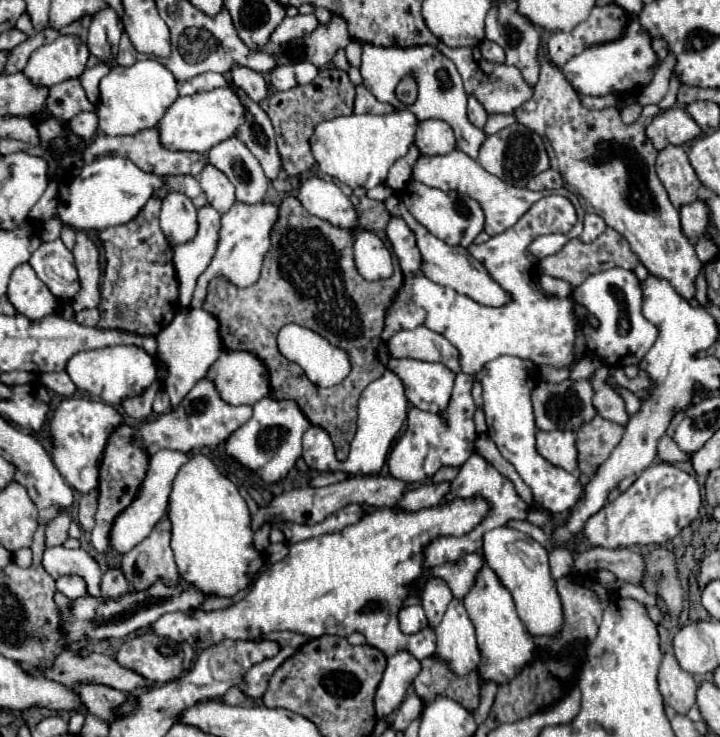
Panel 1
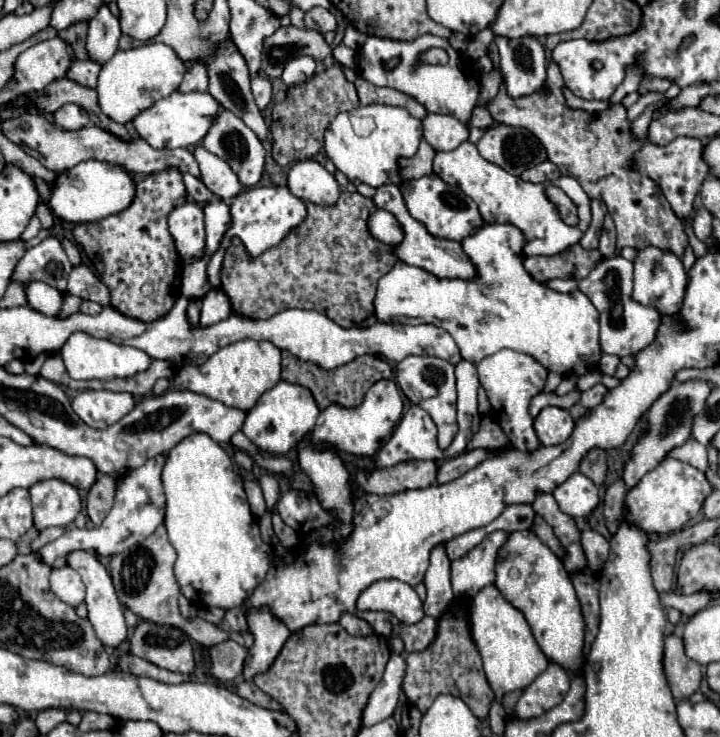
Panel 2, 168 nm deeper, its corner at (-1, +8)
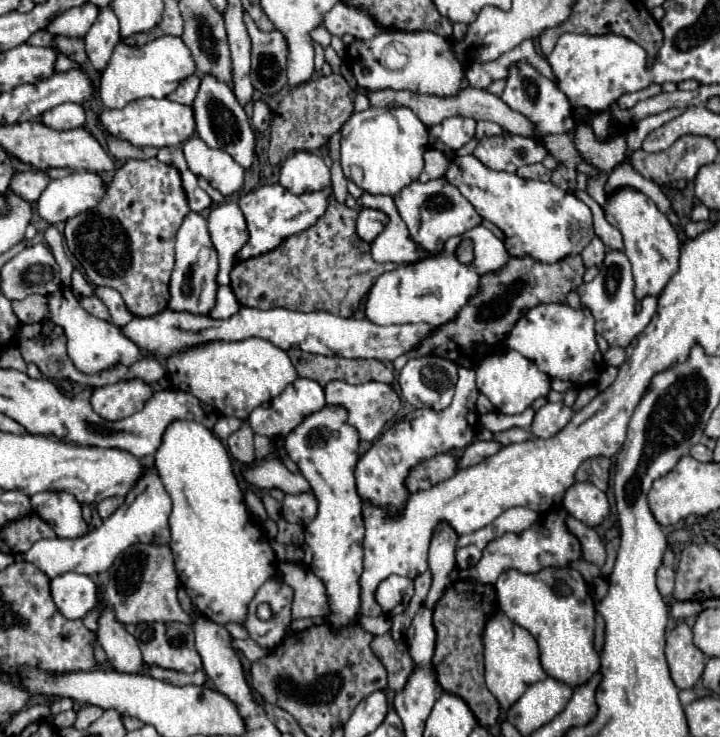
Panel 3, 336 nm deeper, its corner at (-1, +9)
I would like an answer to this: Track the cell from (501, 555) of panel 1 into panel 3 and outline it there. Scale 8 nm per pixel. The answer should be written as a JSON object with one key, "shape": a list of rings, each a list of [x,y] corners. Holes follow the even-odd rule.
{"shape":[[[542,568],[534,574],[506,570],[494,586],[498,604],[504,614],[536,638],[542,668],[548,676],[574,688],[584,684],[592,674],[600,670],[600,660],[594,650],[594,600],[590,586],[576,570],[570,572],[568,568]],[[558,580],[570,584],[568,596],[558,596],[554,592],[554,584]]]}

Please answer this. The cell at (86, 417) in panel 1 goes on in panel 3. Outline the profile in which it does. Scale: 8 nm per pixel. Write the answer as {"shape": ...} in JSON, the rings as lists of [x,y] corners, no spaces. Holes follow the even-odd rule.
{"shape":[[[128,380],[96,388],[90,404],[104,420],[122,420],[138,412],[152,396],[152,388],[142,380]]]}

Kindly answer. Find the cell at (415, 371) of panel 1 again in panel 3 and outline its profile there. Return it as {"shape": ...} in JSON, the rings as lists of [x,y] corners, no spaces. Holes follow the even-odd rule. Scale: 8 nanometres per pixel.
{"shape":[[[440,356],[410,358],[398,374],[404,400],[412,408],[444,410],[454,396],[458,366]]]}

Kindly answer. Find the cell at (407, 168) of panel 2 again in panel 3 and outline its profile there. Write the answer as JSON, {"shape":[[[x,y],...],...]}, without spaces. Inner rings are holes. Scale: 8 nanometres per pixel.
{"shape":[[[434,148],[426,150],[424,152],[424,170],[422,170],[418,180],[428,182],[428,180],[434,180],[434,178],[442,178],[444,172],[446,172],[446,164],[448,164],[448,158],[442,152],[438,152]]]}

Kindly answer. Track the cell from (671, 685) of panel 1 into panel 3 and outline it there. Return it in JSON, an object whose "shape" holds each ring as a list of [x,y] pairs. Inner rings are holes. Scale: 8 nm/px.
{"shape":[[[680,622],[666,638],[666,660],[674,684],[684,690],[692,688],[704,670],[704,654],[692,644],[692,628]]]}

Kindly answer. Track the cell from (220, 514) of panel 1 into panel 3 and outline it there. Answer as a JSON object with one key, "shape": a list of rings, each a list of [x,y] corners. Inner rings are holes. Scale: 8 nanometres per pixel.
{"shape":[[[176,420],[166,428],[162,446],[156,450],[154,458],[154,466],[160,474],[160,480],[172,498],[170,548],[174,554],[178,578],[184,584],[186,594],[192,598],[194,608],[204,618],[216,624],[242,622],[246,616],[248,602],[254,598],[258,588],[276,572],[278,560],[274,556],[270,540],[266,540],[262,530],[248,520],[244,496],[232,472],[232,462],[224,444],[202,424]]]}

